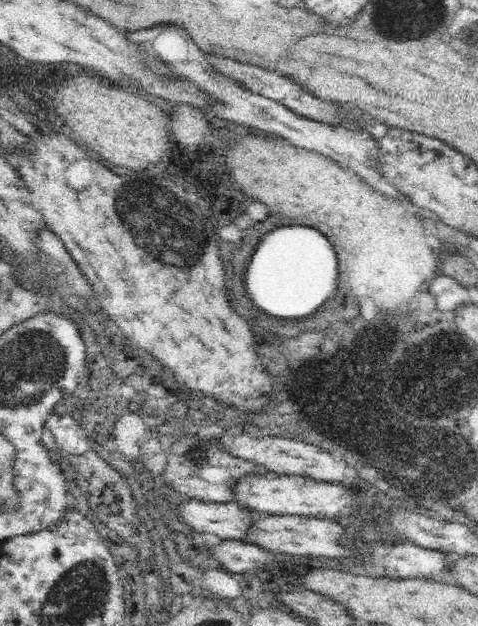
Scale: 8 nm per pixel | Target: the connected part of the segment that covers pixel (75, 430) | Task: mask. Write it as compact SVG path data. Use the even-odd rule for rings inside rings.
M54 411L46 420L46 424L57 446L69 450L71 454L83 454L87 450L87 442L81 428L69 415L57 414Z

